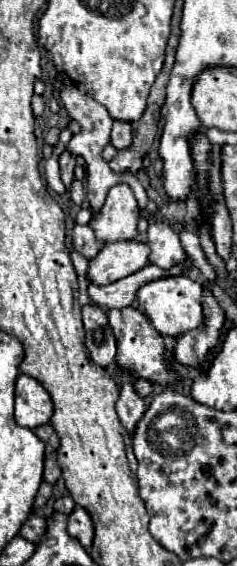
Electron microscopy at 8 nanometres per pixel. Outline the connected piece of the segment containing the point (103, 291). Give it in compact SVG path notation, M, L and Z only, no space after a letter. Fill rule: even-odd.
M147 265L141 271L137 271L137 273L129 275L129 277L123 277L119 281L113 281L113 283L109 283L105 287L89 283L87 293L89 293L91 303L95 303L99 307L107 307L107 309L127 307L135 299L137 289L141 285L145 285L145 281L153 281L153 277L167 277L167 275L169 273L165 273L163 269L157 269L155 265Z

